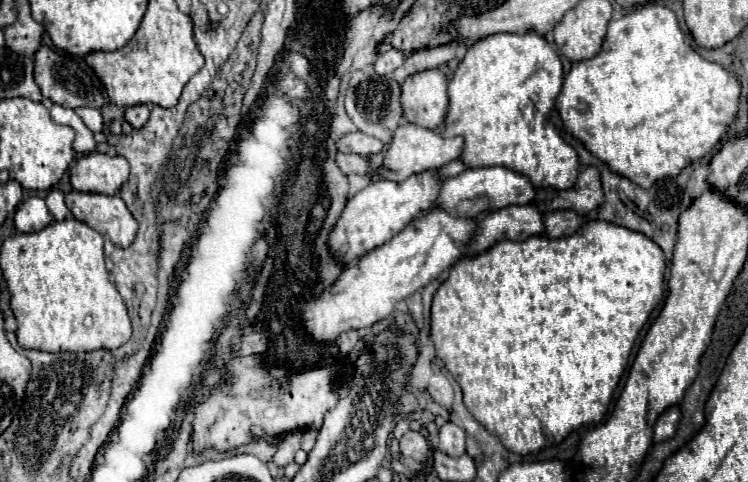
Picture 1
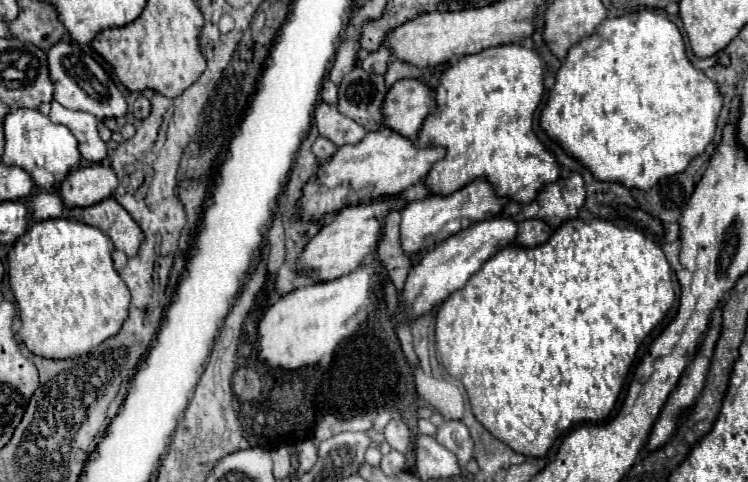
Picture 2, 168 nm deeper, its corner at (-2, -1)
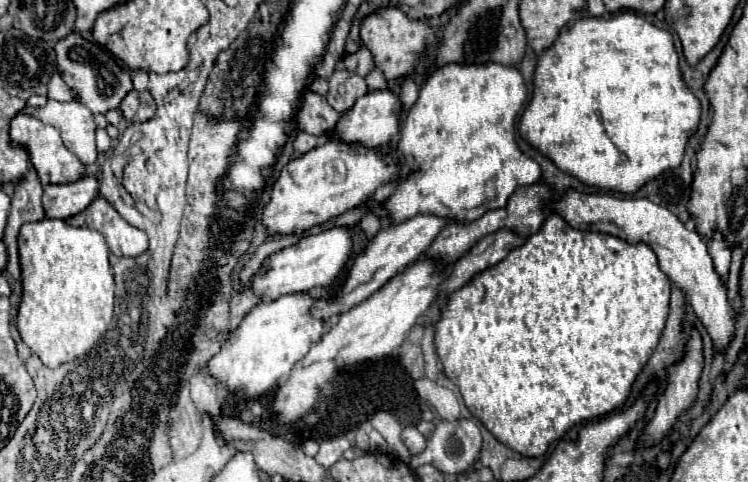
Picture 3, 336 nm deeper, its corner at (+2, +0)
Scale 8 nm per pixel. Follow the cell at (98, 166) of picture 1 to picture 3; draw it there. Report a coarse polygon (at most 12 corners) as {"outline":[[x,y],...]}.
{"outline":[[96,177],[46,185],[48,219],[68,219],[98,195]]}

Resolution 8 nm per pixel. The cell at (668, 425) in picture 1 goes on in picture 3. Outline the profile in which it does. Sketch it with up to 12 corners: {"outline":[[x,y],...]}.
{"outline":[[718,231],[708,241],[716,271],[728,279],[730,245]]}

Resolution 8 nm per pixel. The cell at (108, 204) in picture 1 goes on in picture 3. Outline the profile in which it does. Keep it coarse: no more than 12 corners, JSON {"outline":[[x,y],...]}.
{"outline":[[100,195],[68,223],[100,231],[114,255],[136,257],[146,233]]}

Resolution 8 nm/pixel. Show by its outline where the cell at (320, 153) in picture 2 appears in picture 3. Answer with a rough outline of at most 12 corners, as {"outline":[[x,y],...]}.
{"outline":[[300,131],[292,147],[296,153],[314,149],[320,139]]}

